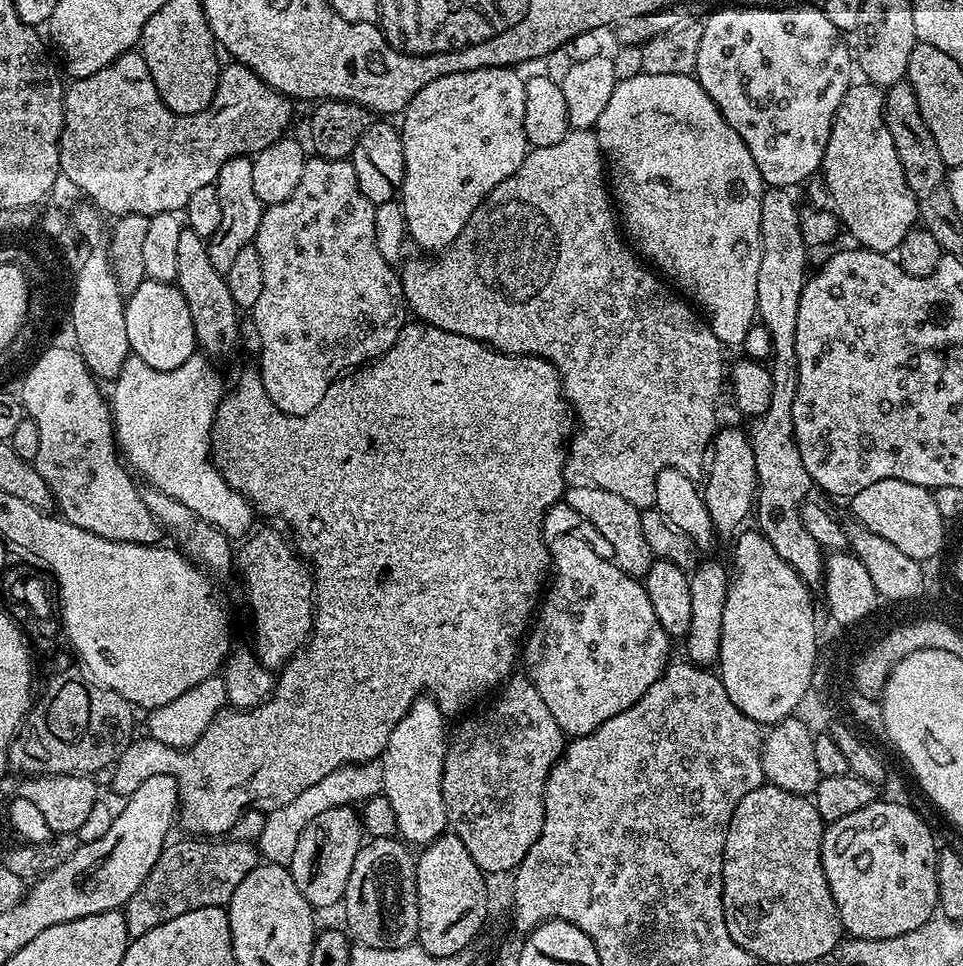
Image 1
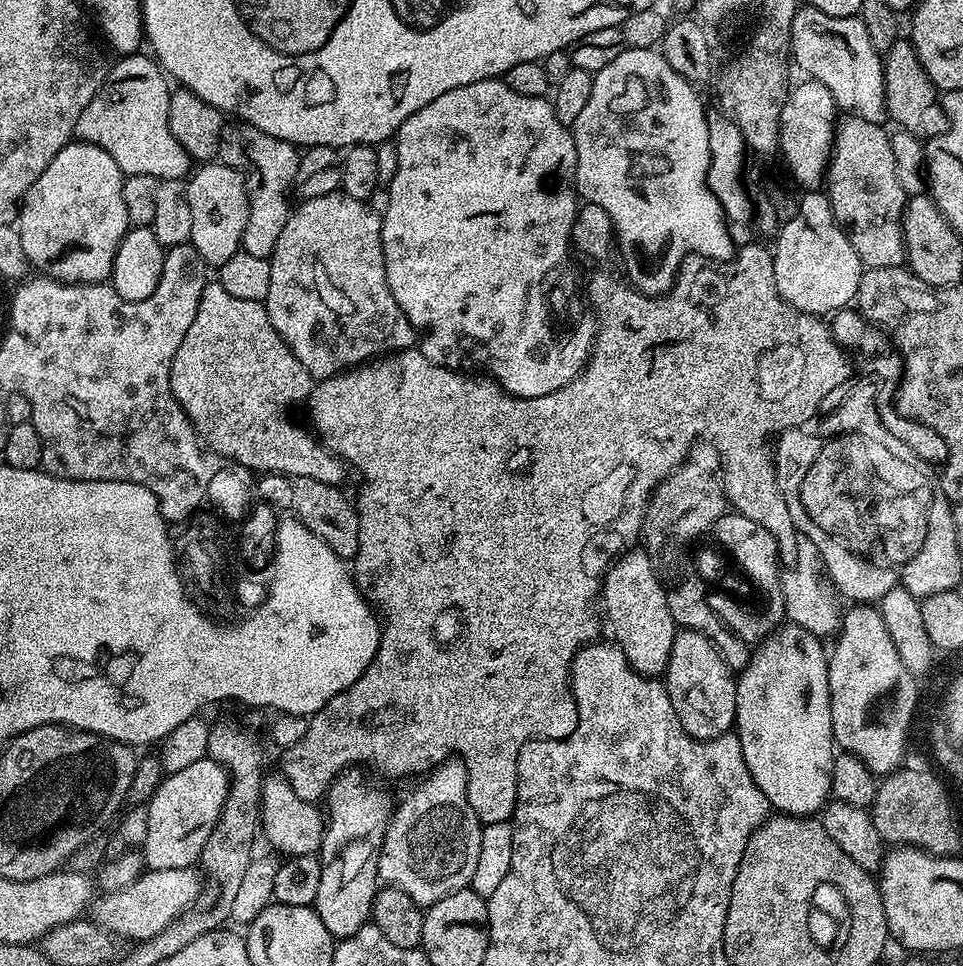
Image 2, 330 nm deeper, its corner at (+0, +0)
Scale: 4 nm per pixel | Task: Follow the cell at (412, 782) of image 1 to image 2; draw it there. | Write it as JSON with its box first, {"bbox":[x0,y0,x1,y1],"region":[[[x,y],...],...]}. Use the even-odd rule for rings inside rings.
{"bbox":[379,758,482,906],"region":[[[458,758],[445,760],[444,763],[427,773],[417,784],[420,785],[418,785],[401,804],[399,801],[399,803],[395,805],[392,820],[386,830],[384,845],[380,851],[379,879],[383,881],[385,885],[405,892],[416,904],[427,906],[471,885],[472,879],[474,878],[474,870],[478,867],[478,850],[482,850],[482,825],[480,819],[474,814],[474,806],[470,806],[470,802],[468,801],[468,770],[464,767],[462,760]]]}

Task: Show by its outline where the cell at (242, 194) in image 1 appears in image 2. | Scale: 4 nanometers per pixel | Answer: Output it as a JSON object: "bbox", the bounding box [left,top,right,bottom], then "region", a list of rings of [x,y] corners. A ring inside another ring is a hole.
{"bbox":[219,122,300,258],"region":[[[243,122],[225,123],[220,139],[219,163],[238,169],[248,181],[248,217],[242,234],[242,250],[246,254],[269,258],[274,246],[278,246],[278,238],[288,221],[288,191],[291,188],[293,191],[292,179],[296,180],[300,171],[300,157],[297,145],[274,138],[274,134],[258,130],[258,126]]]}

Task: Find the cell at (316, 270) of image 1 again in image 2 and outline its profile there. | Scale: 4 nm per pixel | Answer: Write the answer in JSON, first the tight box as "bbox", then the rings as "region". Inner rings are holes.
{"bbox":[262,190,418,382],"region":[[[342,190],[322,194],[322,198],[310,198],[300,202],[300,205],[293,207],[288,214],[286,227],[283,228],[281,236],[278,238],[278,246],[274,246],[270,257],[270,294],[262,301],[264,309],[270,314],[270,322],[274,330],[294,350],[294,358],[306,366],[306,370],[312,376],[313,381],[319,382],[336,376],[345,370],[351,370],[373,358],[379,358],[385,354],[393,352],[403,352],[406,348],[416,348],[418,344],[418,333],[416,327],[402,314],[402,306],[394,302],[394,294],[390,294],[390,286],[386,282],[386,266],[384,265],[384,255],[382,254],[382,226],[380,225],[382,216],[379,211],[372,209],[371,203],[350,198]]]}

